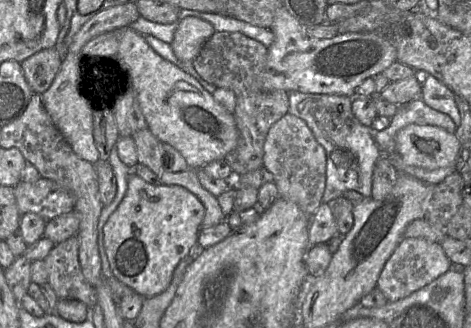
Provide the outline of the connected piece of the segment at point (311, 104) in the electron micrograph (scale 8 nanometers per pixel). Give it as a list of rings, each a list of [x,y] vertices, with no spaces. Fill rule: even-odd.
[[[288,92],[288,113],[303,119],[311,129],[317,142],[326,152],[326,183],[322,204],[343,196],[348,190],[354,190],[364,198],[372,193],[372,175],[381,152],[373,138],[370,127],[362,125],[352,113],[352,97],[339,94],[312,94]],[[341,151],[347,157],[347,168],[337,167],[332,161],[332,153]]]

